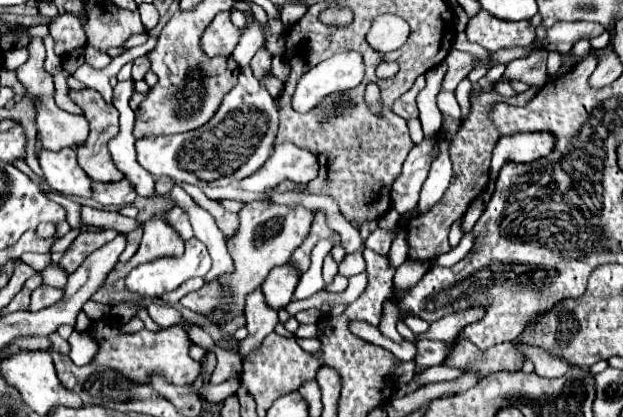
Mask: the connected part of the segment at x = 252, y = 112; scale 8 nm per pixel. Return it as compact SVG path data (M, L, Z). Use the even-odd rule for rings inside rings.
M245 66L237 86L225 94L213 118L197 130L173 134L169 138L137 140L137 162L153 176L171 176L177 182L205 186L229 186L257 172L273 152L279 116L275 100Z

